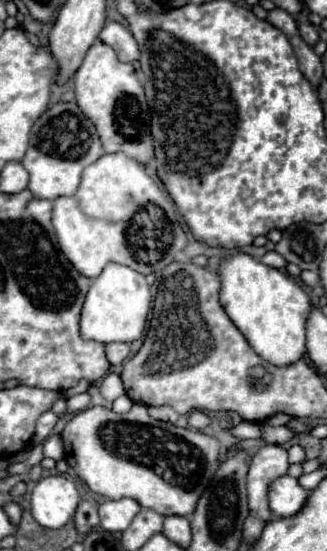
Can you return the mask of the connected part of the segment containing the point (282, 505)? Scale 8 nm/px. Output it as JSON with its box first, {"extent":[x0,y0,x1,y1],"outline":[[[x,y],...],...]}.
{"extent":[269,476,309,518],"outline":[[[285,476],[273,482],[275,488],[269,488],[269,506],[279,518],[289,518],[295,516],[303,510],[309,498],[309,490],[305,490],[297,478]]]}

